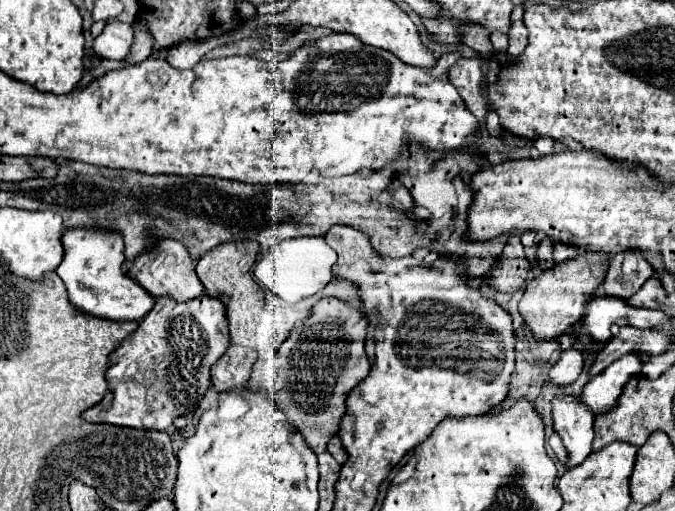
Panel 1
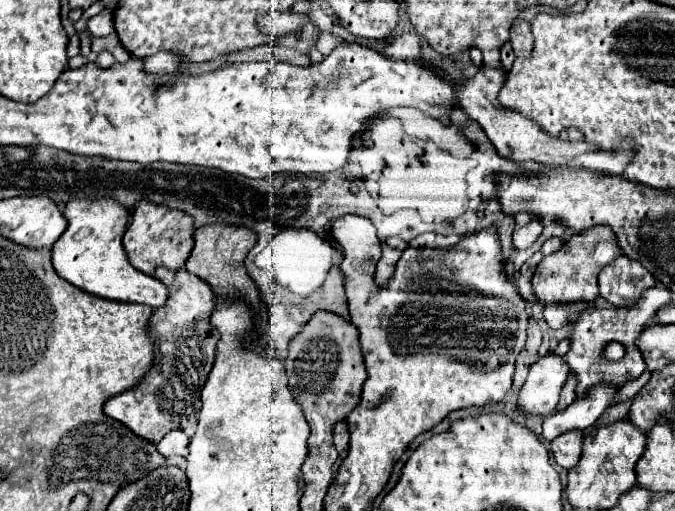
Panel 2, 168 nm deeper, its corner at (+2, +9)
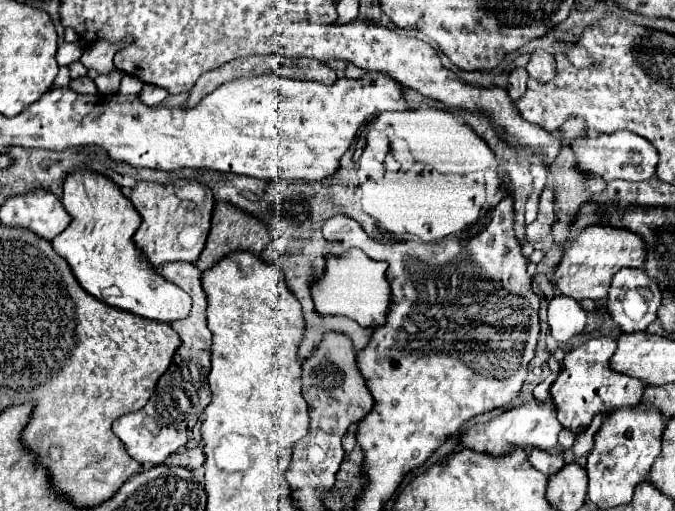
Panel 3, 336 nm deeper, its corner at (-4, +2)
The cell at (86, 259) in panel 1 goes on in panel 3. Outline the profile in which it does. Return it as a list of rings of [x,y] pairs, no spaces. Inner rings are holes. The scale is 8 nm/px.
[[[78,171],[66,179],[62,203],[72,223],[52,241],[52,247],[66,259],[84,291],[106,305],[162,323],[172,323],[190,313],[190,295],[160,277],[160,273],[134,249],[132,233],[140,225],[140,215],[118,185],[98,173]]]

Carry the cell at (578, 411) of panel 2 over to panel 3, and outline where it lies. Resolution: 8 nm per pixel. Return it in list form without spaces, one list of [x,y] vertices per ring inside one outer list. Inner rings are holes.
[[[534,448],[529,453],[529,461],[542,473],[546,475],[554,475],[558,469],[562,469],[564,465],[564,453],[554,453],[550,455],[546,451],[542,451],[538,448]]]

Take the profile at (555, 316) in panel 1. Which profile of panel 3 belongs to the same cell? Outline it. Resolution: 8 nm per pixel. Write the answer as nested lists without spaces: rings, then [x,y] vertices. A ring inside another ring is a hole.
[[[596,223],[586,227],[576,239],[570,241],[572,245],[564,251],[556,273],[554,273],[554,287],[576,301],[582,299],[594,299],[594,301],[606,301],[608,287],[612,281],[612,275],[622,269],[624,265],[642,267],[644,263],[644,241],[634,235],[628,229],[618,229],[612,225]]]

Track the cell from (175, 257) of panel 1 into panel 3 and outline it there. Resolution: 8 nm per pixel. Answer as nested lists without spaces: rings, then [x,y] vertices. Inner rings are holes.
[[[142,181],[142,185],[136,185],[130,193],[130,201],[136,207],[136,211],[142,217],[142,223],[138,231],[134,233],[134,243],[140,251],[140,255],[152,265],[152,267],[162,267],[164,263],[172,261],[186,261],[186,263],[196,263],[208,231],[210,231],[210,219],[214,211],[214,201],[212,193],[208,187],[206,199],[202,203],[194,203],[190,199],[182,199],[176,195],[178,189],[182,189],[184,183],[176,185],[154,185],[148,181]]]

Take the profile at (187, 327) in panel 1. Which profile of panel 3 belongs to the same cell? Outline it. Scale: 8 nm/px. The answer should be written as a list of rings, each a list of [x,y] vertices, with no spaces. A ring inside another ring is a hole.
[[[166,263],[158,271],[164,279],[172,281],[180,289],[184,289],[192,297],[192,311],[186,319],[174,321],[172,329],[180,335],[182,345],[176,349],[174,359],[168,371],[158,379],[154,395],[148,403],[128,415],[122,415],[114,421],[114,433],[122,439],[128,453],[136,457],[144,469],[164,463],[166,457],[176,453],[176,449],[184,447],[190,439],[192,427],[198,423],[200,415],[210,403],[210,387],[208,387],[208,371],[210,371],[210,357],[212,357],[212,333],[206,325],[206,307],[208,297],[202,289],[202,279],[192,263]]]

